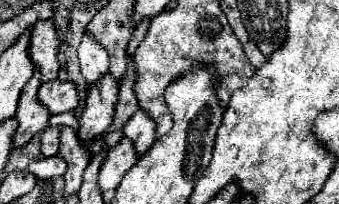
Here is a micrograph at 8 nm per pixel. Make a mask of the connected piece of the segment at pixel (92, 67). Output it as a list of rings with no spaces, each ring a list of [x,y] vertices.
[[[88,32],[78,46],[78,60],[88,86],[92,86],[102,74],[108,72],[108,52],[104,46],[100,46],[100,42],[92,42],[92,38],[88,38]]]

